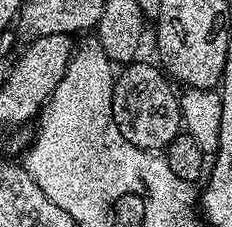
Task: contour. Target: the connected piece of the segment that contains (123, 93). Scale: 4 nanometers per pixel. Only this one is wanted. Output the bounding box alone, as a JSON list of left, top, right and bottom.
[112,60,182,151]

